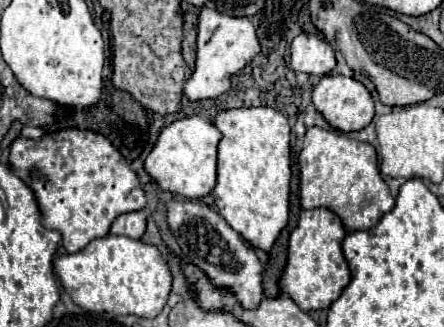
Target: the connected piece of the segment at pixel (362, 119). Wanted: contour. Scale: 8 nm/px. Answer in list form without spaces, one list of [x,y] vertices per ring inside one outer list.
[[[335,74],[323,76],[321,82],[313,88],[313,106],[333,128],[341,132],[363,130],[373,120],[375,114],[371,92],[359,80],[347,76],[335,76]]]

